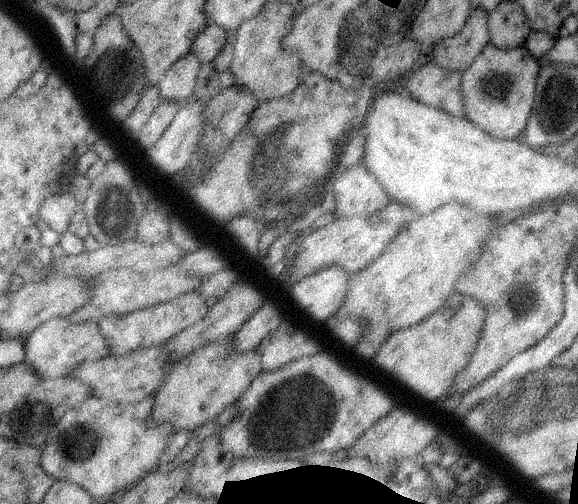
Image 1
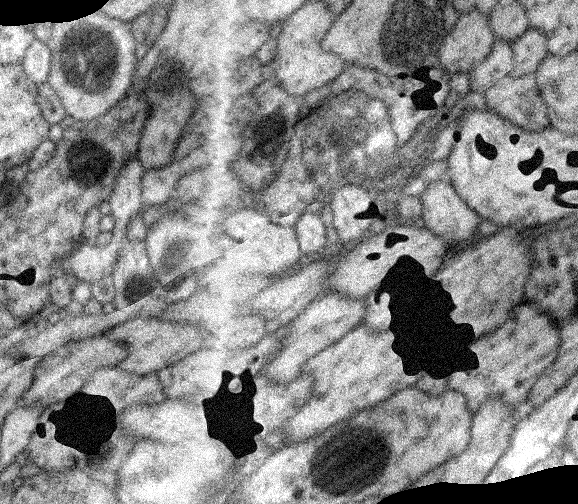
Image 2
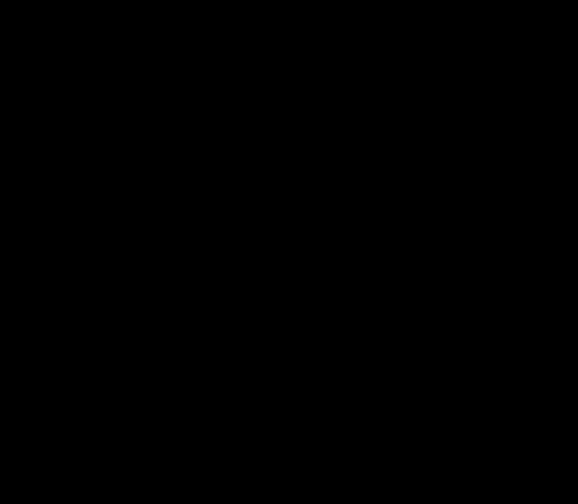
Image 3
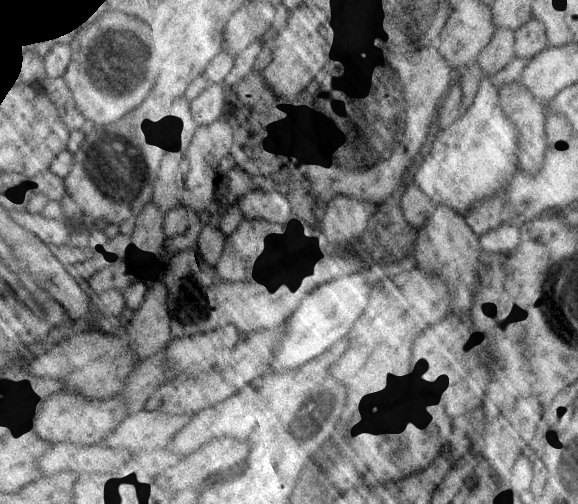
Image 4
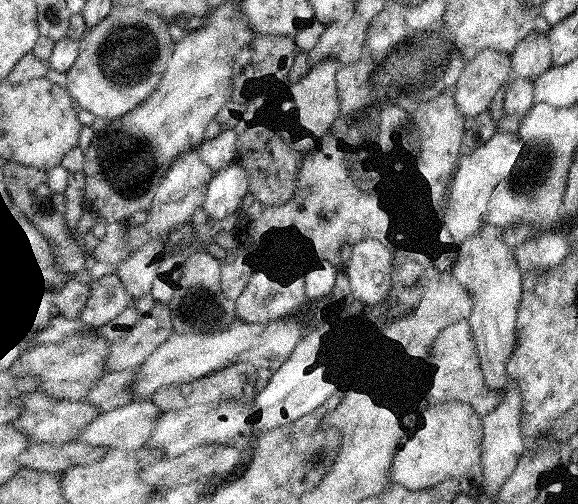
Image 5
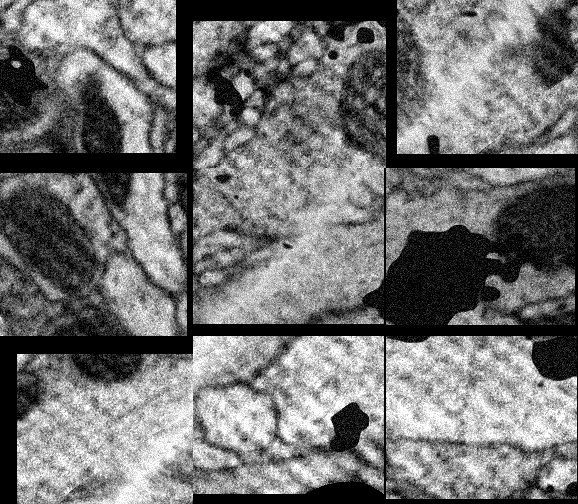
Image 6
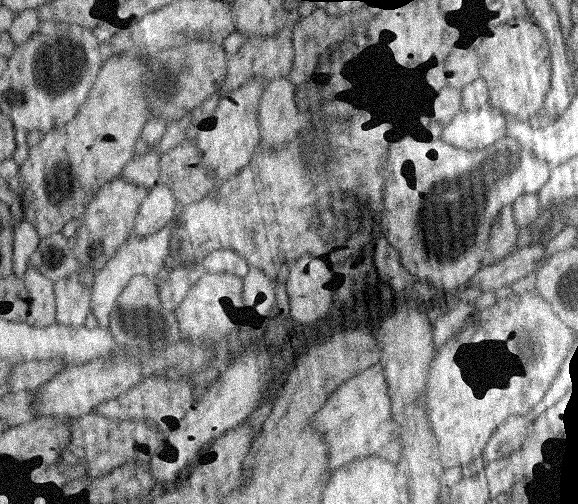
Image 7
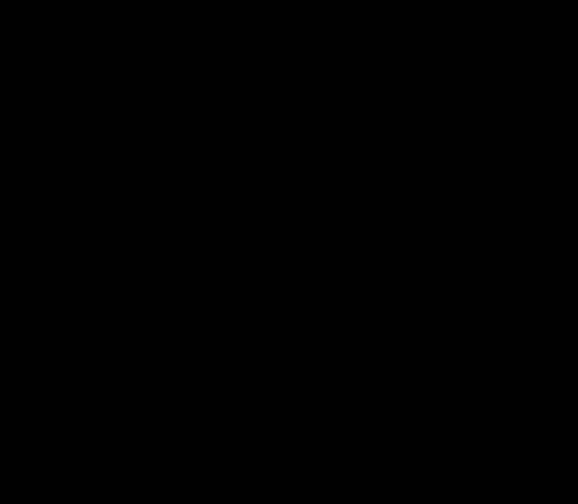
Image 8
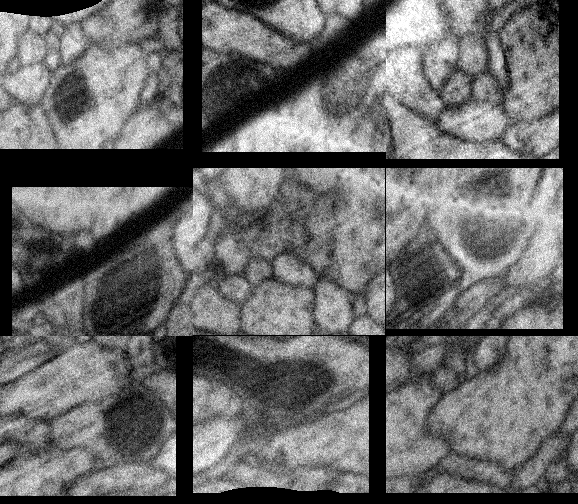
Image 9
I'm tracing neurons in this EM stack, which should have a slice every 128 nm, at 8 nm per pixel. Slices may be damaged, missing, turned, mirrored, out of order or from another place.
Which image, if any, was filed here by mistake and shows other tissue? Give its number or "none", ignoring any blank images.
6

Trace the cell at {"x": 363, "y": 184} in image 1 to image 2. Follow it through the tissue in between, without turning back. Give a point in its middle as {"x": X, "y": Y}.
{"x": 444, "y": 212}

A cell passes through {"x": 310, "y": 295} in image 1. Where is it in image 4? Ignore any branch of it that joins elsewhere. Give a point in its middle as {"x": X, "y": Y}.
{"x": 325, "y": 316}

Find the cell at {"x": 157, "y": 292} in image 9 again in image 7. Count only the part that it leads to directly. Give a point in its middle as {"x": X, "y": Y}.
{"x": 109, "y": 220}

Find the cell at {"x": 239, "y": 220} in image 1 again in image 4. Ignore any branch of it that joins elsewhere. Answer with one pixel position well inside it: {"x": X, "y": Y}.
{"x": 344, "y": 218}

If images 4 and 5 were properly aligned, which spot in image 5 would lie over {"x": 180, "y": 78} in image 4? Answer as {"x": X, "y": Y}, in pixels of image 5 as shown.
{"x": 201, "y": 113}

